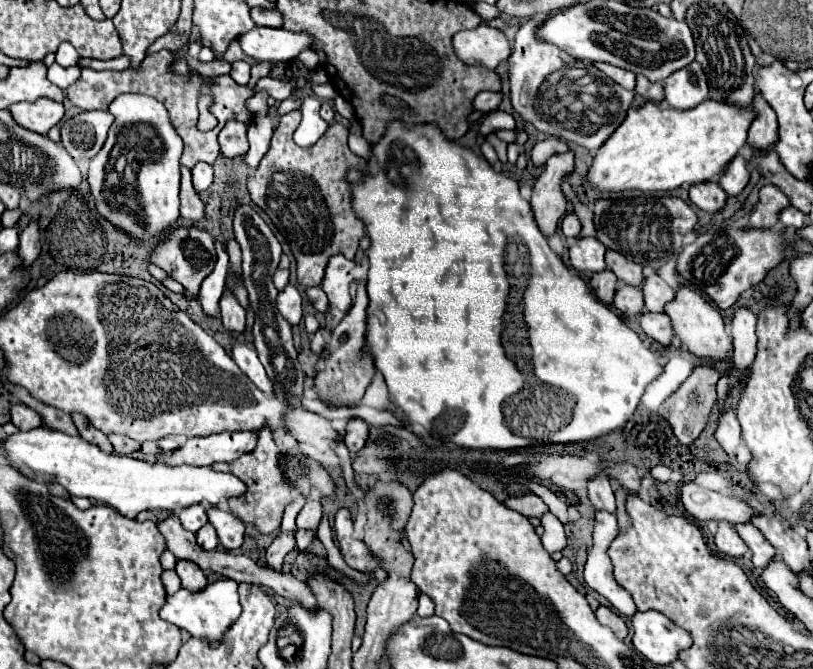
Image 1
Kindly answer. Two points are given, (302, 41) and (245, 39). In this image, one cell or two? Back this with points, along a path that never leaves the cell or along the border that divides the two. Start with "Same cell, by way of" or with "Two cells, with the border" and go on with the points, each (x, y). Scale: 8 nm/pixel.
Same cell, by way of (274, 43)

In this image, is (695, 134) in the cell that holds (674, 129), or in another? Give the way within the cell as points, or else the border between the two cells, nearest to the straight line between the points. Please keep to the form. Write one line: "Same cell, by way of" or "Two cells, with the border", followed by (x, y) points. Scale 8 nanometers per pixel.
Same cell, by way of (684, 133)

